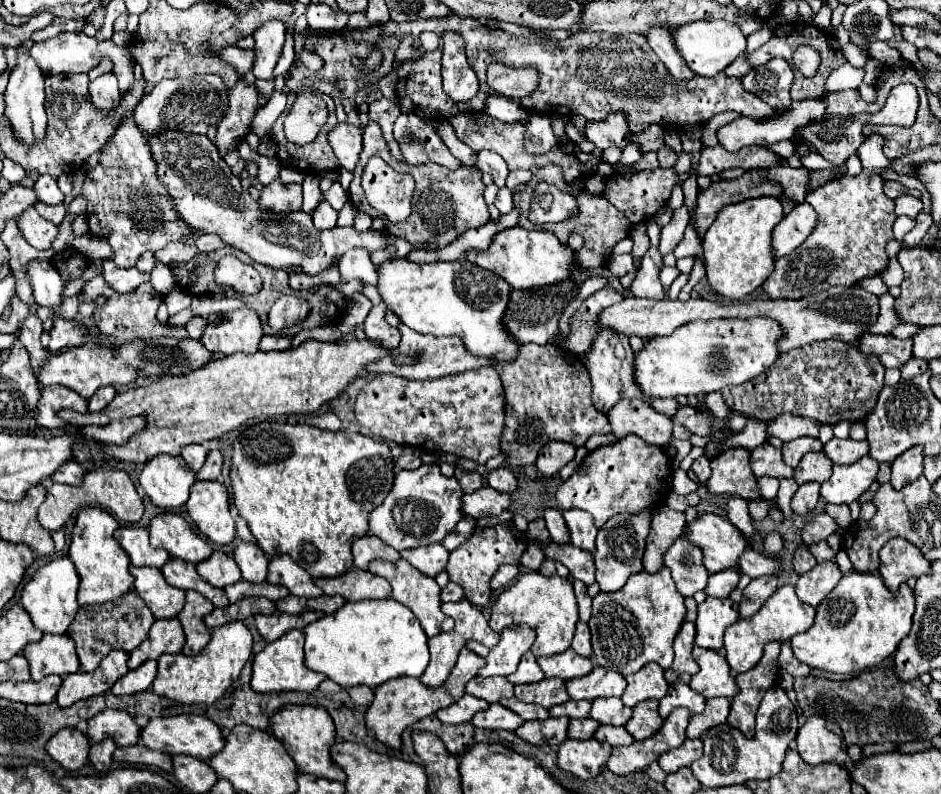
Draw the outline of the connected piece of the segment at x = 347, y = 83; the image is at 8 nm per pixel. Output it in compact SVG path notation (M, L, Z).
M309 30L309 36L307 36L307 42L305 46L313 52L317 52L323 60L325 60L325 66L319 70L319 72L311 72L307 70L299 60L295 60L295 64L289 68L289 74L287 74L287 86L291 92L297 92L301 88L311 88L311 90L319 90L327 96L331 96L333 100L343 100L343 98L355 98L355 92L369 86L369 84L375 84L375 80L379 80L383 74L389 74L391 66L393 66L393 60L395 60L395 50L399 46L399 38L381 38L379 40L379 50L381 50L381 64L377 70L359 70L359 68L353 68L351 64L351 54L357 54L361 58L367 58L371 54L371 46L367 44L359 44L359 46L347 46L347 42L343 42L343 38L331 38L331 34L323 36L323 34L315 34Z

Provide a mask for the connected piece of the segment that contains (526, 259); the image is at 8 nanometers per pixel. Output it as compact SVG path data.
M521 226L507 228L493 236L487 250L467 250L465 260L495 272L505 282L517 290L533 290L543 286L553 286L561 282L571 282L575 270L583 270L575 258L575 252L561 244L551 232L529 232Z

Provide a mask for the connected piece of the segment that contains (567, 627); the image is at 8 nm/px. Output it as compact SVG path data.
M527 572L519 576L513 586L505 588L499 594L499 598L493 604L489 626L495 632L501 632L503 628L513 624L527 624L537 632L537 640L531 652L535 656L553 656L565 652L571 646L577 620L579 620L577 602L575 602L573 586L567 578L561 578L557 574L543 576L539 572Z

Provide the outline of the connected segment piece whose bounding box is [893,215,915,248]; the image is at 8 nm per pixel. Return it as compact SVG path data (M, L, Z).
M898 216L893 224L894 238L900 242L903 248L909 248L903 243L905 234L915 226L915 220L907 216Z

